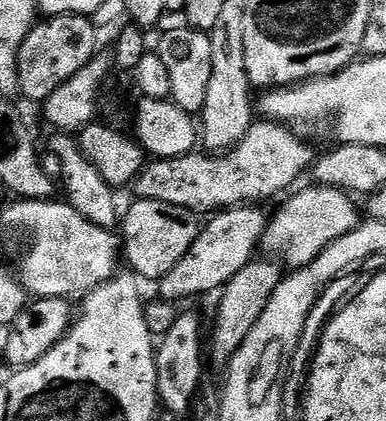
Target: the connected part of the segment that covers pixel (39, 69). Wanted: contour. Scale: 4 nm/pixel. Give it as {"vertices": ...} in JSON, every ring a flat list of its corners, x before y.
{"vertices":[[51,16,42,18,35,23,34,29,24,38,20,46,18,55,18,92,26,100,38,100,45,102,52,94,52,90,57,90,59,86,64,86,72,74,84,70,88,62,99,51,98,32,94,29,93,19,90,16]]}

